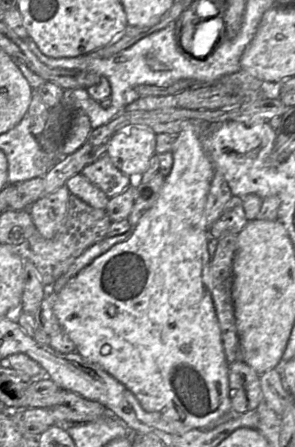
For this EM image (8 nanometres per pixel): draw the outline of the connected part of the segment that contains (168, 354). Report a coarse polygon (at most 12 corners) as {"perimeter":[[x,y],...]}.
{"perimeter":[[202,127],[131,236],[57,293],[149,413],[232,411],[208,289]]}

